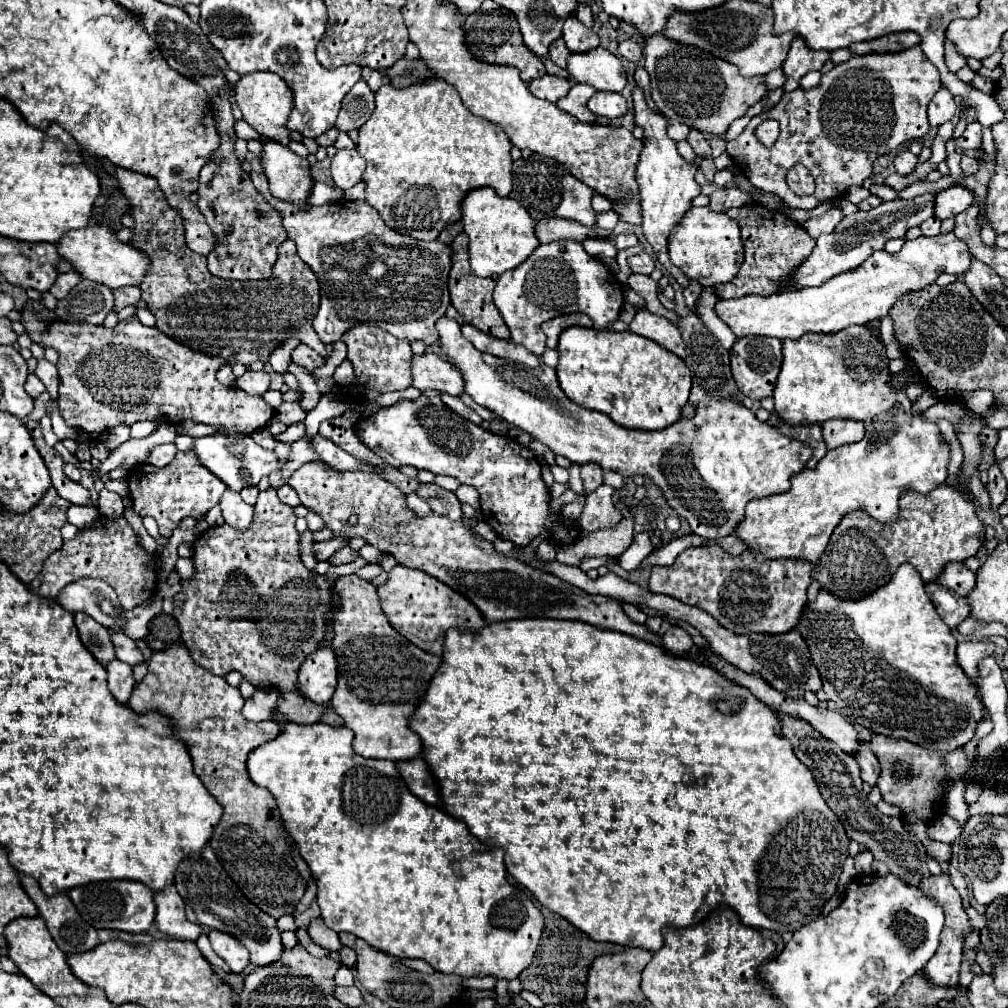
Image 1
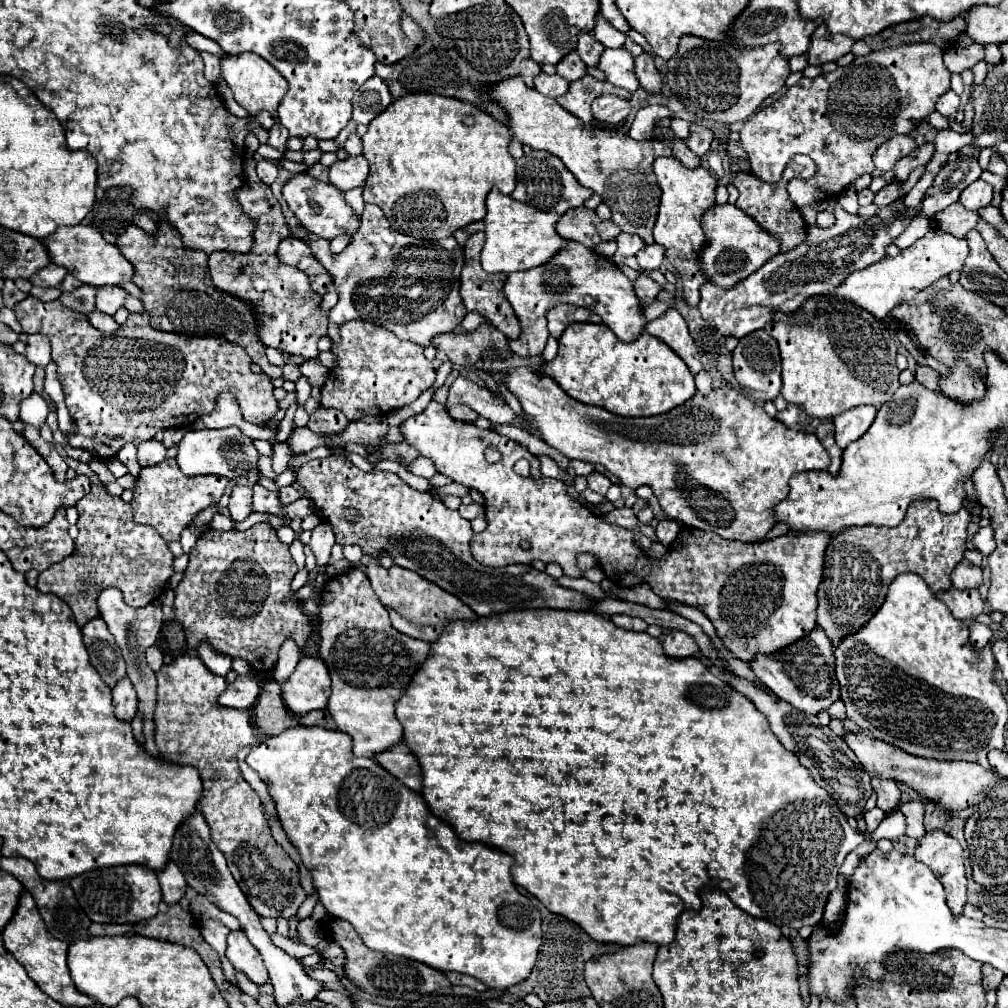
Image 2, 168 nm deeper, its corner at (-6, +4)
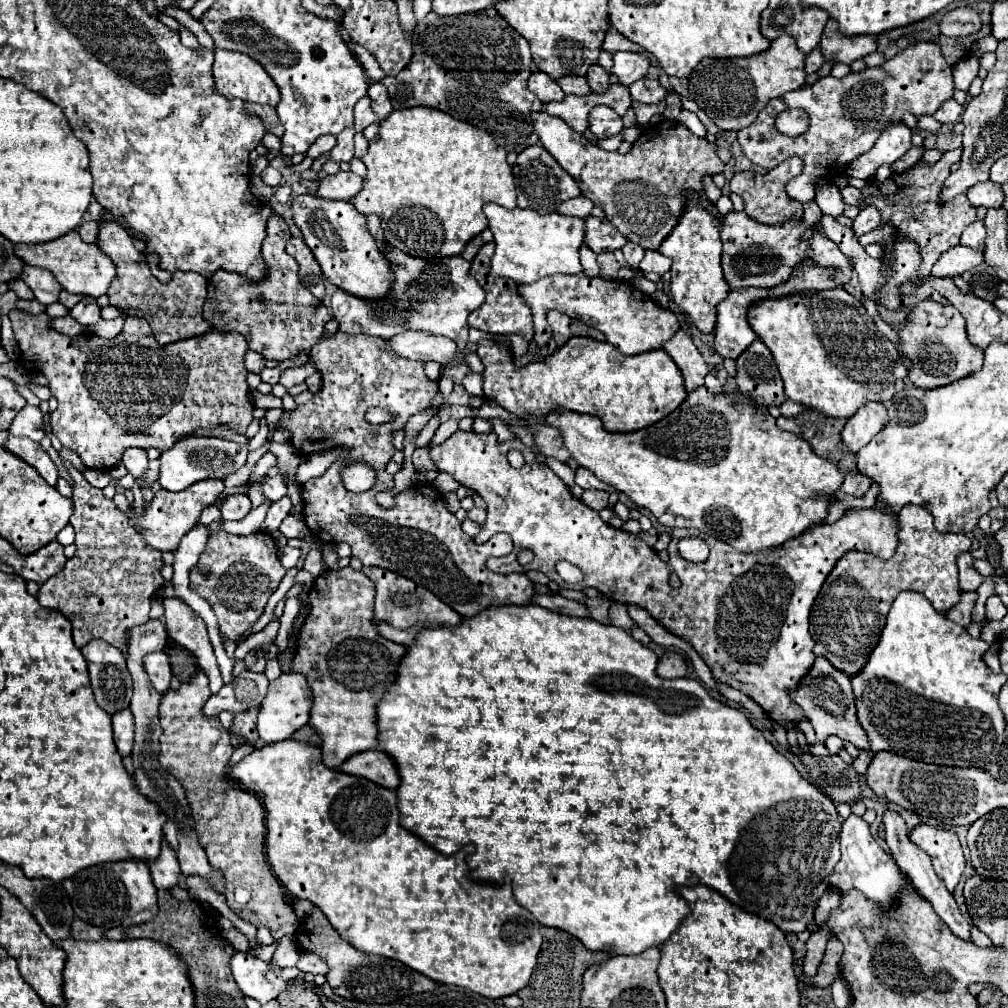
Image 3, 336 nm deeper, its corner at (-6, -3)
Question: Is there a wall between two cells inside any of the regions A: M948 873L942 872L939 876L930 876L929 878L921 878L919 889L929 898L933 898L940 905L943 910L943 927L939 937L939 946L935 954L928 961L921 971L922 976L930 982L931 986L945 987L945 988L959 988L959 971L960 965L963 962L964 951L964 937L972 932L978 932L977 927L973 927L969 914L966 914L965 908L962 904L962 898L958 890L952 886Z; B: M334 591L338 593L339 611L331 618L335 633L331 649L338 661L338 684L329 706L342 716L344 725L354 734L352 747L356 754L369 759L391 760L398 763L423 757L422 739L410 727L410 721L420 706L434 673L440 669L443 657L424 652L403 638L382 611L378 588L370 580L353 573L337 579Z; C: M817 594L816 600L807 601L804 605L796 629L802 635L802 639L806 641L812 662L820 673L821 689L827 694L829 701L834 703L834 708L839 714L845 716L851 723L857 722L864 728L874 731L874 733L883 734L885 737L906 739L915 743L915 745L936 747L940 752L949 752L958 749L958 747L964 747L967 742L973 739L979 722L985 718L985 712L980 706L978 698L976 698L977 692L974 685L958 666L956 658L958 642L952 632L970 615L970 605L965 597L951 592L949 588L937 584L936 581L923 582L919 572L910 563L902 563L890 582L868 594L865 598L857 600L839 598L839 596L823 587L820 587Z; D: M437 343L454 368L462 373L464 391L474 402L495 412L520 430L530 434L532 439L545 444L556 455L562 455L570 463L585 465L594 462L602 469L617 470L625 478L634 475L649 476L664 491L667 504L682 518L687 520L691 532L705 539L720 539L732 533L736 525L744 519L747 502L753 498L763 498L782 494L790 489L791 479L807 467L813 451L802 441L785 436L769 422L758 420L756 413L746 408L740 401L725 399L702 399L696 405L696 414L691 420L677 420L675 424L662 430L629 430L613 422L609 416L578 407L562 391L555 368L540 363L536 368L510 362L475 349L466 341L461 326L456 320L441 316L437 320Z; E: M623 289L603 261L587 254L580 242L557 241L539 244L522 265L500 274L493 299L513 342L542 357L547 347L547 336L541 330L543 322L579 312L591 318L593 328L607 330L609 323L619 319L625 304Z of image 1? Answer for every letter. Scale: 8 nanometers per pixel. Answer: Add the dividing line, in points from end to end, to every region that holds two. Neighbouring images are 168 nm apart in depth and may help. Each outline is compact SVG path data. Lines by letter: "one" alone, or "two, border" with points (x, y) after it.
A: one
B: one
C: two, border (925, 583), (925, 593), (933, 604), (938, 616), (951, 630)
D: one
E: one

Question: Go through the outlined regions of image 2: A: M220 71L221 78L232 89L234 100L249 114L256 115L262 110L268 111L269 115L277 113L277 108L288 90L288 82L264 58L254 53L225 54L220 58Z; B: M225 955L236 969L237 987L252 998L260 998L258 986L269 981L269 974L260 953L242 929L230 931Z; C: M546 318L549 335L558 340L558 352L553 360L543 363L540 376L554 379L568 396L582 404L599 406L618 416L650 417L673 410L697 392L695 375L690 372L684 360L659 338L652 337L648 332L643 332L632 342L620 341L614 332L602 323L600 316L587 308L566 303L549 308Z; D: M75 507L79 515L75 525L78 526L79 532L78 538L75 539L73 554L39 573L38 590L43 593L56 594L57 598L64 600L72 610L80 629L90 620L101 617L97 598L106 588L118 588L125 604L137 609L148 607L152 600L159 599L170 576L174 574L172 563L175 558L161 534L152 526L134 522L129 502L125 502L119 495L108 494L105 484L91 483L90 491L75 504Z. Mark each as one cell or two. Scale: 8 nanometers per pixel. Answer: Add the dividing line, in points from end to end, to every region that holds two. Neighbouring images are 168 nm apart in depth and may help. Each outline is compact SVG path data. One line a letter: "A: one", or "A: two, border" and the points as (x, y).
A: one
B: two, border (236, 971), (241, 971), (257, 986)
C: two, border (602, 323), (572, 323), (558, 340)
D: one

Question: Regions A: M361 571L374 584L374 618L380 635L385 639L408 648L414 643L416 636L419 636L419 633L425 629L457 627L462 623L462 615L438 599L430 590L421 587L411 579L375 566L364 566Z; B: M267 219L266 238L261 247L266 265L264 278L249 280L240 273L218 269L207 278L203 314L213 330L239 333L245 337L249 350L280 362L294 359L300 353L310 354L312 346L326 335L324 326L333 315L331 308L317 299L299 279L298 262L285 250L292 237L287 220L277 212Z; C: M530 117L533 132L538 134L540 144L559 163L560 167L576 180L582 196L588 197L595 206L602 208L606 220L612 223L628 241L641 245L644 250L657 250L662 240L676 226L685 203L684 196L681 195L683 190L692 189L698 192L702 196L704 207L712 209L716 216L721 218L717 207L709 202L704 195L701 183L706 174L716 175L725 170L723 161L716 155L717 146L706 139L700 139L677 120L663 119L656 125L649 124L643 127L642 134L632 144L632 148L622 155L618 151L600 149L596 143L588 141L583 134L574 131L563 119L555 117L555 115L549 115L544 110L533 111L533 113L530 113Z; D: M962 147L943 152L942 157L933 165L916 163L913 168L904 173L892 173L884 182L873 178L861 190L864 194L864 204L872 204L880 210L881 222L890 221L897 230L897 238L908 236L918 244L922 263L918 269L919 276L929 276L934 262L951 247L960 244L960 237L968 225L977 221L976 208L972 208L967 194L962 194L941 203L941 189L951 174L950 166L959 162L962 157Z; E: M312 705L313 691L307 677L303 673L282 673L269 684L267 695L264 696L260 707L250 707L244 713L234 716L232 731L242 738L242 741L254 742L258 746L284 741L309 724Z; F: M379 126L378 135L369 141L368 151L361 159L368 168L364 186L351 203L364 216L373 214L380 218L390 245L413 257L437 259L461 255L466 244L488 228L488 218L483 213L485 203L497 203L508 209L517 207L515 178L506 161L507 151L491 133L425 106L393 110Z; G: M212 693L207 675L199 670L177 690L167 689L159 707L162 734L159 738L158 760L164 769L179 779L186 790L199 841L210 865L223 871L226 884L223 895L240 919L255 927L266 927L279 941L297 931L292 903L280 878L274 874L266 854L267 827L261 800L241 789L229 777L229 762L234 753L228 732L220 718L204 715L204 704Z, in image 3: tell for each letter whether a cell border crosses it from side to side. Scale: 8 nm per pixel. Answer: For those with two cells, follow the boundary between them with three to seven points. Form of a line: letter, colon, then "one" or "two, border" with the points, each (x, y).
A: one
B: one
C: one
D: one
E: two, border (259, 707), (256, 729), (257, 735), (263, 743)
F: one
G: one

